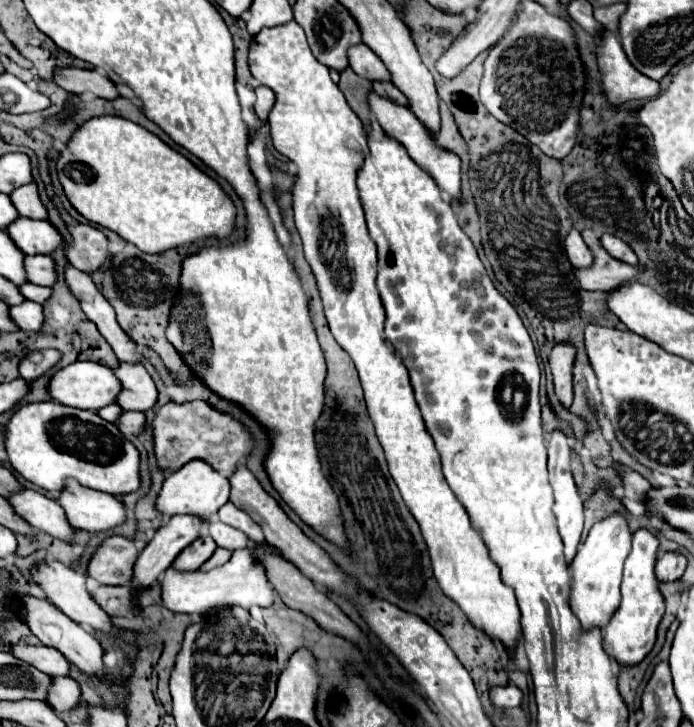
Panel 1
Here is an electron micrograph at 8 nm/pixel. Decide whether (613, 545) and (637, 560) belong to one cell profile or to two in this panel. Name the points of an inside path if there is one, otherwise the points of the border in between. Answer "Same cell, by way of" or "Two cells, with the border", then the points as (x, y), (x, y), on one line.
Two cells, with the border (603, 628), (620, 606), (623, 566), (631, 551), (633, 534)

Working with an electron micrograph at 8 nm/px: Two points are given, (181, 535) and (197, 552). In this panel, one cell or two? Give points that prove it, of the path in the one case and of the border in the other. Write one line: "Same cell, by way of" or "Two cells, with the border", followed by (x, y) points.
Two cells, with the border (172, 566), (176, 557), (188, 545), (191, 545), (198, 537), (204, 534)

